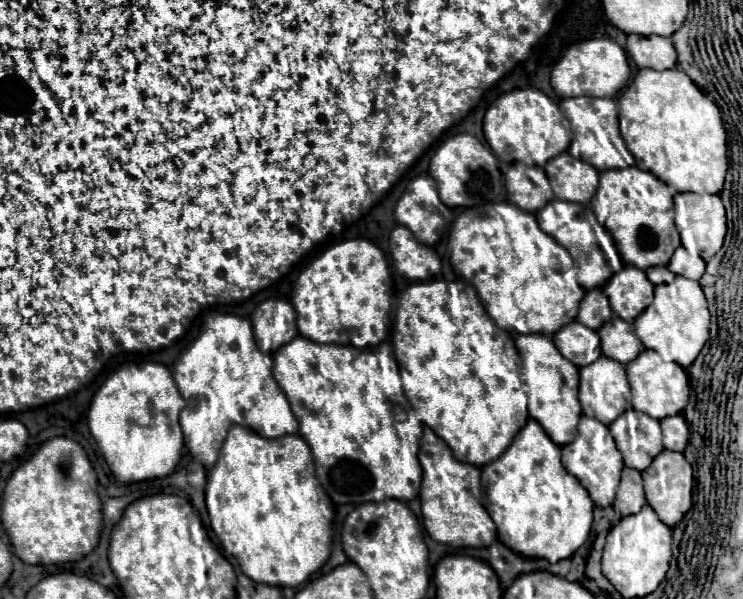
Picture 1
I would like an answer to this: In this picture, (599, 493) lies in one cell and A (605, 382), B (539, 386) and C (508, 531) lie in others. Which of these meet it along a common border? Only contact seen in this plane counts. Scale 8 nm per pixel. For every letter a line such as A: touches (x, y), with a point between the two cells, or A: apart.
A: touches (596, 419)
B: touches (575, 434)
C: touches (576, 478)

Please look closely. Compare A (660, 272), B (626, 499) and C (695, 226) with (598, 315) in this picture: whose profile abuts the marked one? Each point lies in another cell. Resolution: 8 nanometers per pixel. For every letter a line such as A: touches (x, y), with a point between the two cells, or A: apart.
A: apart
B: apart
C: apart

